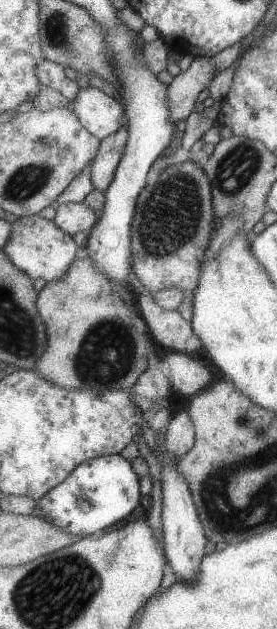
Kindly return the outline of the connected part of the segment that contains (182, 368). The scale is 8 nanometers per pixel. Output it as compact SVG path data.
M179 351L171 352L165 360L174 392L181 396L197 396L214 383L214 375L203 366L200 356Z

